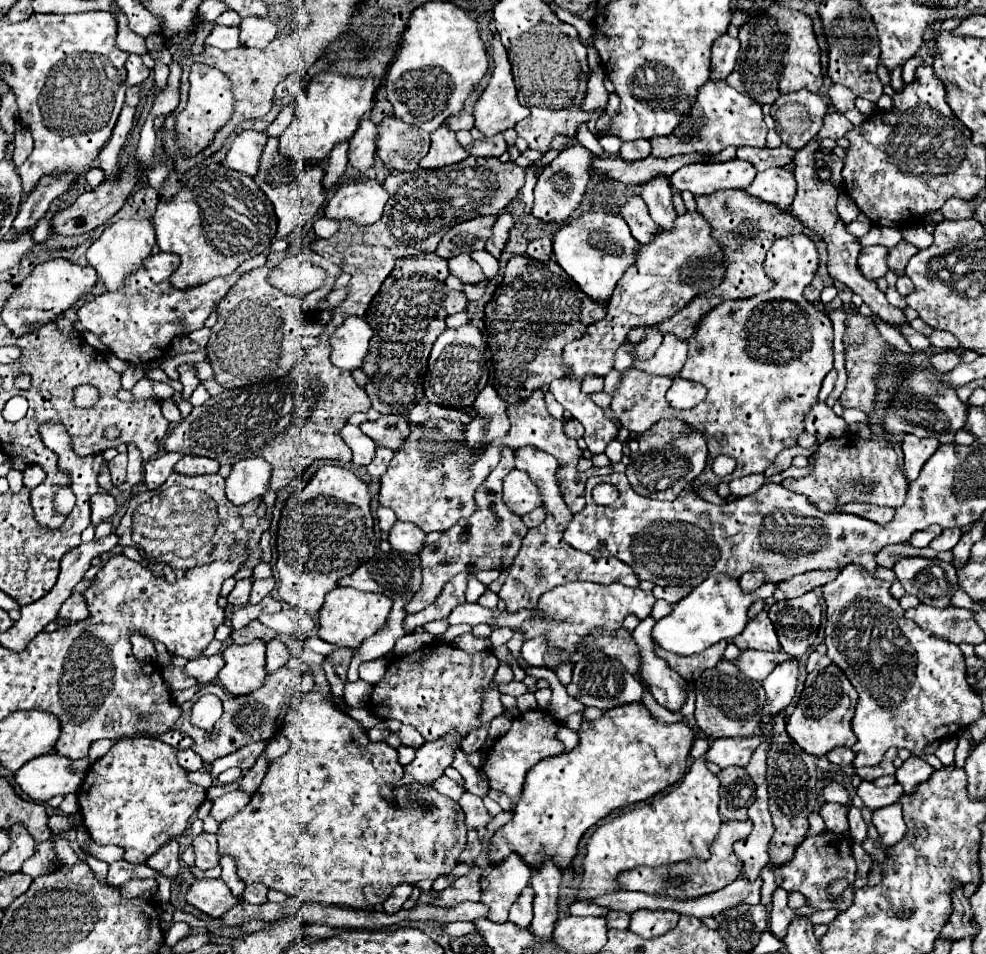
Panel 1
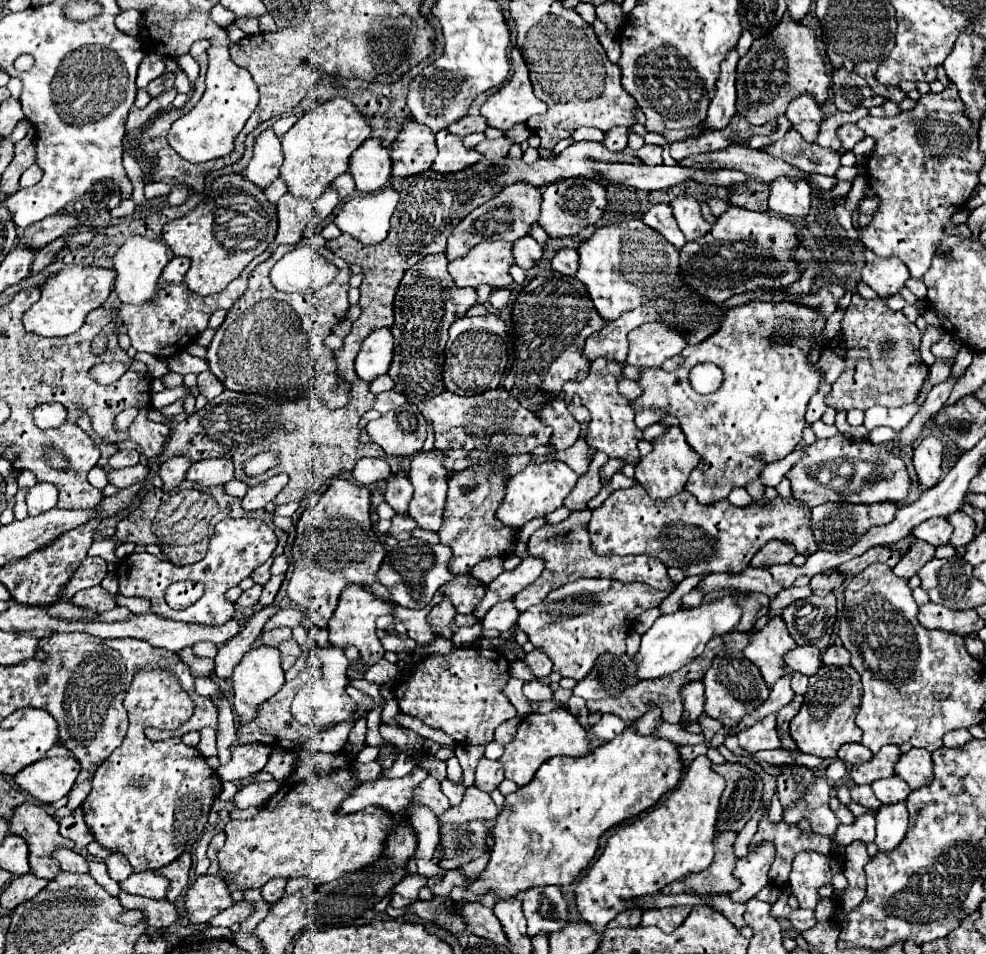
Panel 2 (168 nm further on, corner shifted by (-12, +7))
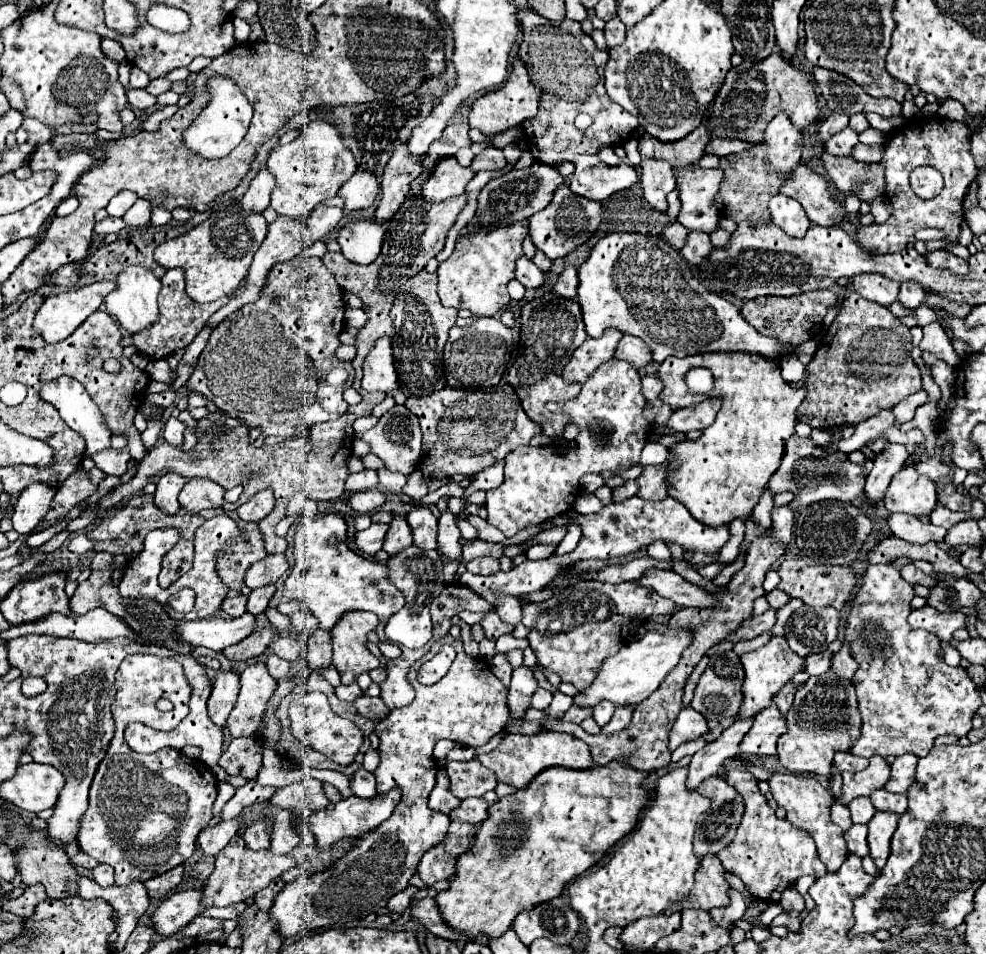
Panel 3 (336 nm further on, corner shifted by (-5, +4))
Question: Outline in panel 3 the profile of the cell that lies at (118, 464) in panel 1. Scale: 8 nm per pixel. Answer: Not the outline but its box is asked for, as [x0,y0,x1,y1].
[91,449,131,477]

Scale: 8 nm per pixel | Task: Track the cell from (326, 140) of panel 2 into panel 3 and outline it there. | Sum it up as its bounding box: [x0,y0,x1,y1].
[267,121,357,219]

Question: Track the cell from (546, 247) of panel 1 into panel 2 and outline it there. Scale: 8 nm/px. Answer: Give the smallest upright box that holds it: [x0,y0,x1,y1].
[552,248,578,274]

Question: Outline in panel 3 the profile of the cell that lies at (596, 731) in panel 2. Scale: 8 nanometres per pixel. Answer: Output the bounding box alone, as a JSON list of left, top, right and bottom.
[603,707,633,735]

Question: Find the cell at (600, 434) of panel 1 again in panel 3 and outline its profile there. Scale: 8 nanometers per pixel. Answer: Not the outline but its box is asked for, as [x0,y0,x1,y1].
[487,359,651,537]

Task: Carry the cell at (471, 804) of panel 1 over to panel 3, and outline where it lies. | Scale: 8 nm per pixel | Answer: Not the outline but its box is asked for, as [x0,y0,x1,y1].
[449,797,489,825]

